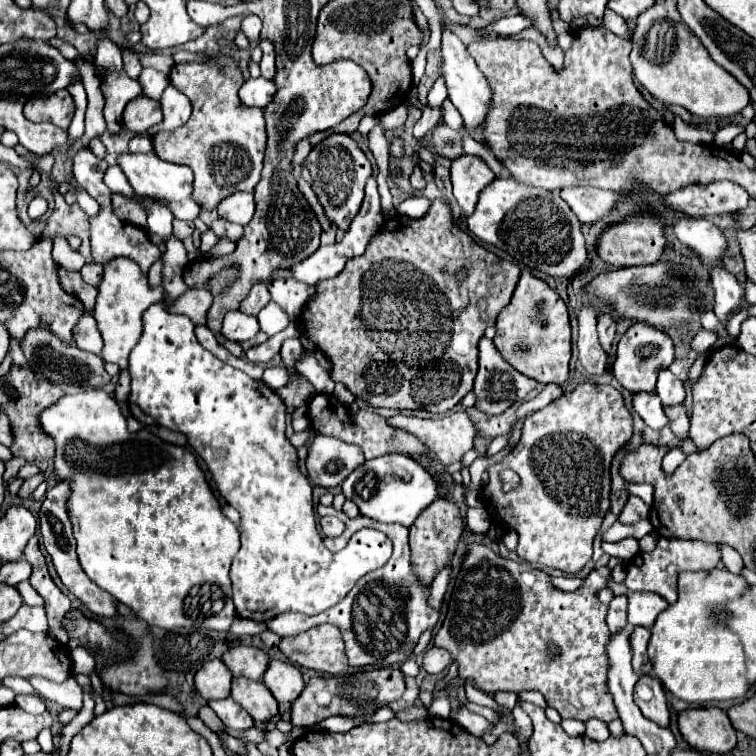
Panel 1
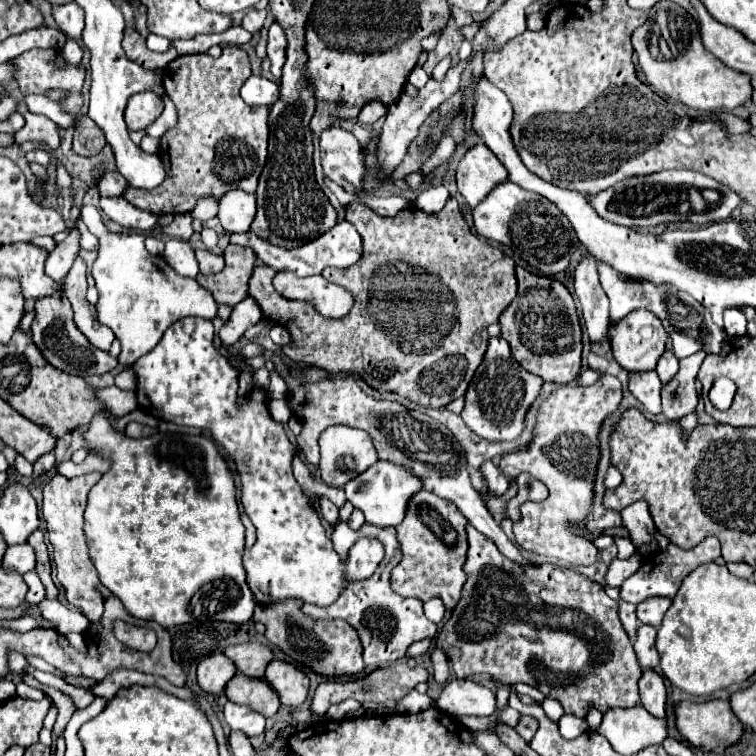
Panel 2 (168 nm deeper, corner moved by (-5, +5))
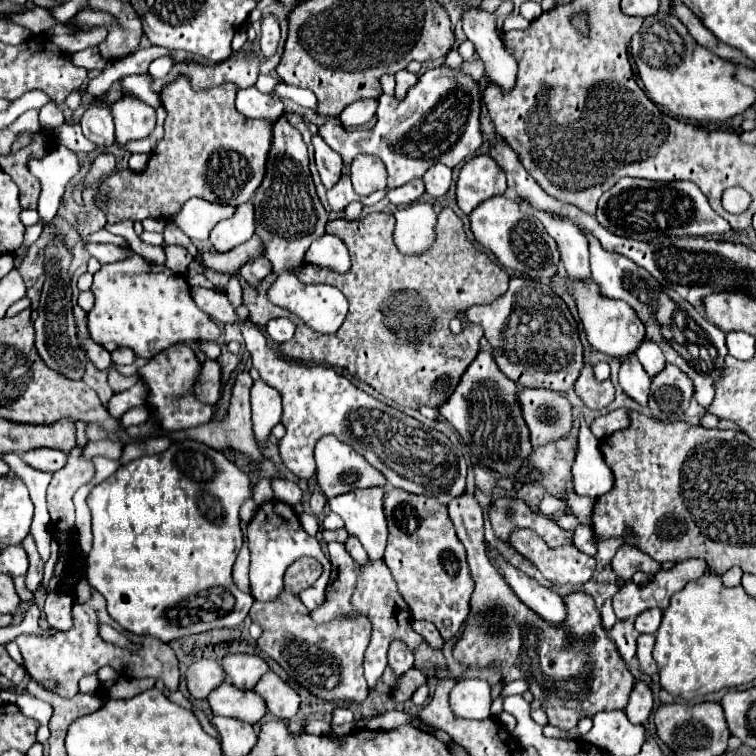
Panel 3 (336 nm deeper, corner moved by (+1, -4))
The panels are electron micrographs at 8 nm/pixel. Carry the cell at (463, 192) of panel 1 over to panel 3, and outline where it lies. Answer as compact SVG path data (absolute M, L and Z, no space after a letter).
M488 154L468 160L456 184L456 200L464 214L470 214L484 200L506 192L506 174Z

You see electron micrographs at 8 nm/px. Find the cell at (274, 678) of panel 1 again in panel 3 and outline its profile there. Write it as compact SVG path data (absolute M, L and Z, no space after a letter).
M266 672L266 676L262 676L254 686L254 692L258 692L264 698L268 712L276 718L288 720L298 712L300 696L274 672Z

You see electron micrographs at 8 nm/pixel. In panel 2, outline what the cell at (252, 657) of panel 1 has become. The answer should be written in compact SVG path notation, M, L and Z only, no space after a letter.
M240 643L240 645L232 645L224 651L236 665L238 671L242 671L248 677L264 677L264 671L268 667L268 663L272 661L272 651L268 645L262 643Z

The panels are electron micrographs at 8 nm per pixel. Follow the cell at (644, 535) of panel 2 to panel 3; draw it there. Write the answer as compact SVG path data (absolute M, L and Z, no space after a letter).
M624 544L616 556L610 562L614 574L628 582L636 572L646 572L646 574L656 574L660 570L660 564L656 560L652 560L650 556L646 556L644 552L640 552L638 548L634 548L632 544Z

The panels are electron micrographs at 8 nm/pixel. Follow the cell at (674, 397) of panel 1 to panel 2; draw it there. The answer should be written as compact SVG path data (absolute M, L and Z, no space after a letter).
M664 351L664 355L660 357L660 361L658 361L658 365L656 365L656 373L658 373L662 385L668 383L668 379L674 379L674 375L676 375L678 369L680 369L680 367L678 367L676 355L674 355L672 351Z

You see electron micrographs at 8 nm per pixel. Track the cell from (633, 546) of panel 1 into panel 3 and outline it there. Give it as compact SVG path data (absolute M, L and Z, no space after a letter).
M578 524L574 528L574 540L572 544L582 550L584 554L588 556L594 556L596 554L596 540L594 540L594 534L592 534L592 528L588 524Z

